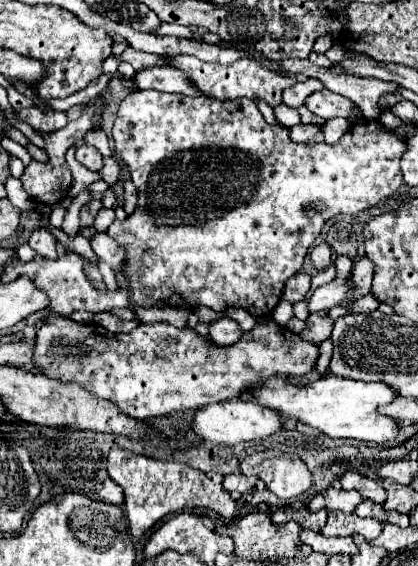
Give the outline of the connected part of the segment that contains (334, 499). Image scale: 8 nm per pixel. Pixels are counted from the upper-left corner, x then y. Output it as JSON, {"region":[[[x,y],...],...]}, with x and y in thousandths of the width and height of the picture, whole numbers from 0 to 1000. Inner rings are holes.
{"region":[[[785,864],[780,871],[761,875],[761,896],[756,889],[746,885],[746,903],[761,903],[761,899],[785,899],[789,906],[794,903],[823,903],[823,906],[842,906],[852,899],[852,892],[866,885],[861,871],[856,867],[818,867],[818,864]]]}

